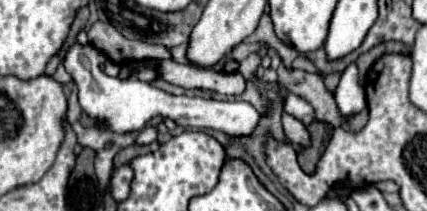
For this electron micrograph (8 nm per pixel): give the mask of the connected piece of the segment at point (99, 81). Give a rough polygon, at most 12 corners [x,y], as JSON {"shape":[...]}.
{"shape":[[76,42],[62,64],[84,112],[114,132],[150,118],[250,136],[248,102],[172,96],[102,72],[108,58]]}

